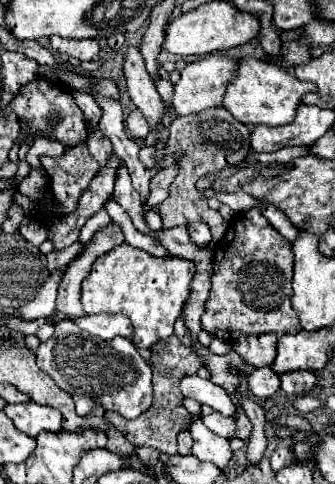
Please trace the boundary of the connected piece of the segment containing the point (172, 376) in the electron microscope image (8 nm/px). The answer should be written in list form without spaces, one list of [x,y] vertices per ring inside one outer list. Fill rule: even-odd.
[[[174,334],[157,342],[150,350],[149,366],[153,370],[153,380],[155,380],[155,404],[135,420],[127,420],[117,412],[107,412],[105,418],[117,430],[121,430],[133,446],[149,446],[163,454],[177,454],[177,434],[193,418],[193,414],[183,406],[183,394],[179,384],[181,384],[181,378],[197,374],[197,370],[201,368],[201,358],[189,352]]]

